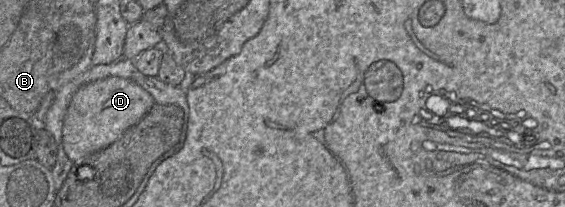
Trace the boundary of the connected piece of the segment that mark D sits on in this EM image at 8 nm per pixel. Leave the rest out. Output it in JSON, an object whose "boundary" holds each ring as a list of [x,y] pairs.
{"boundary":[[[111,76],[82,86],[74,94],[64,119],[62,145],[66,155],[74,162],[110,146],[154,104],[149,92],[125,78]]]}

